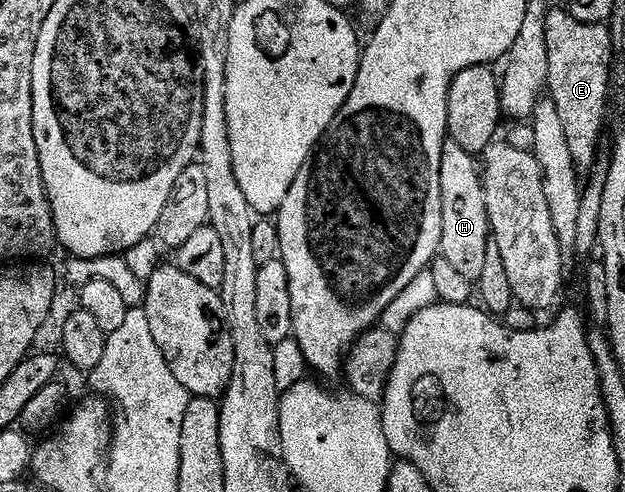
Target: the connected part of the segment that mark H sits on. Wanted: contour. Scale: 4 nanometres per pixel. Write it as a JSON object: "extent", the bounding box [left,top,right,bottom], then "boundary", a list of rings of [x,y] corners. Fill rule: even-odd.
{"extent":[439,139,491,282],"boundary":[[[448,139],[441,150],[441,242],[439,251],[460,274],[472,282],[481,278],[485,266],[485,250],[491,241],[489,210],[485,206],[485,190],[481,164],[469,150]]]}

